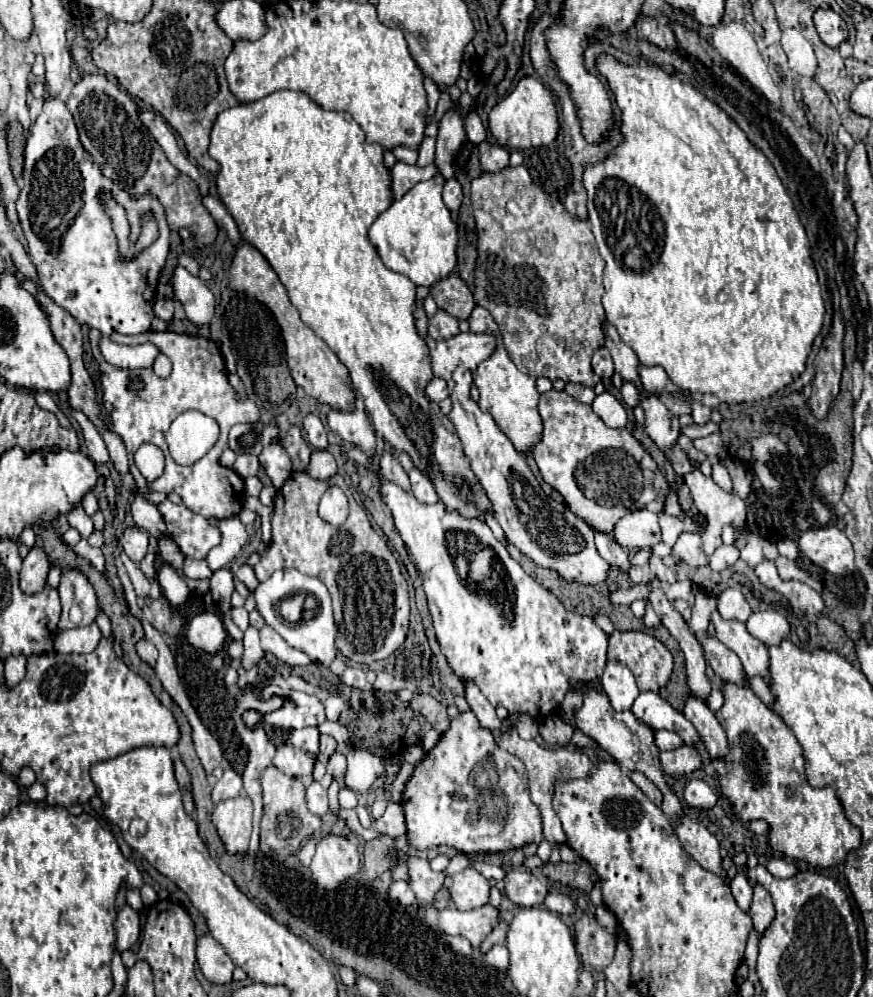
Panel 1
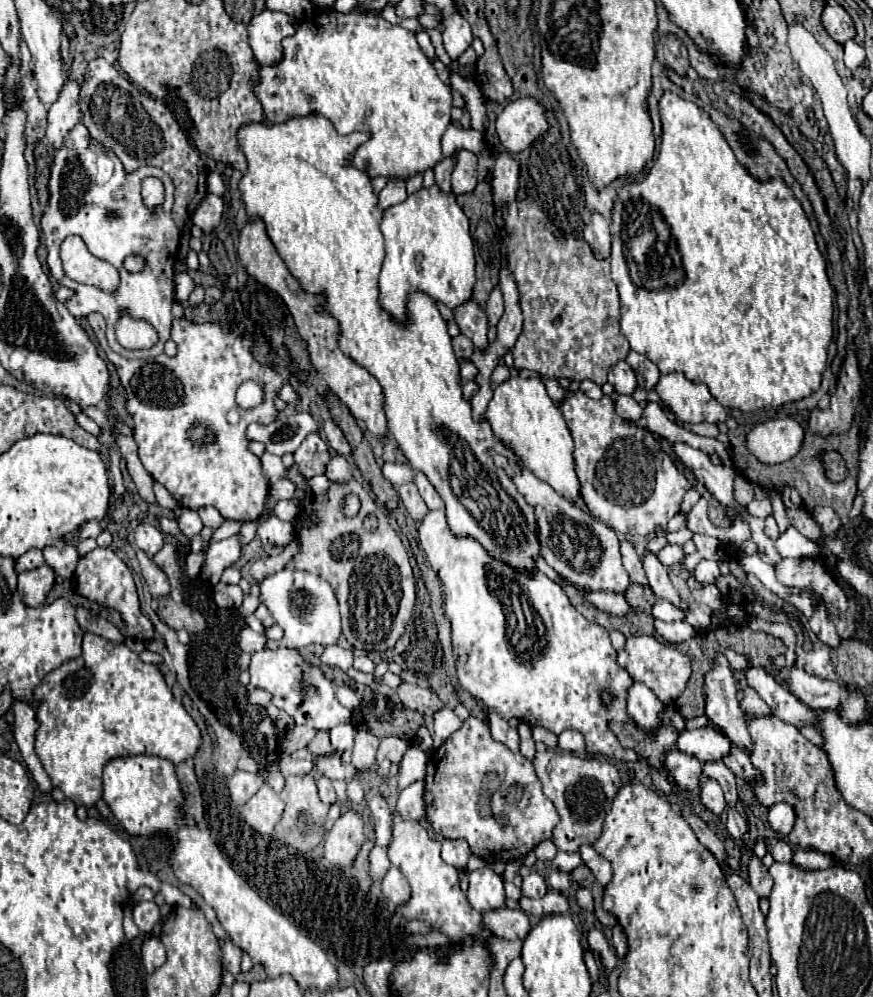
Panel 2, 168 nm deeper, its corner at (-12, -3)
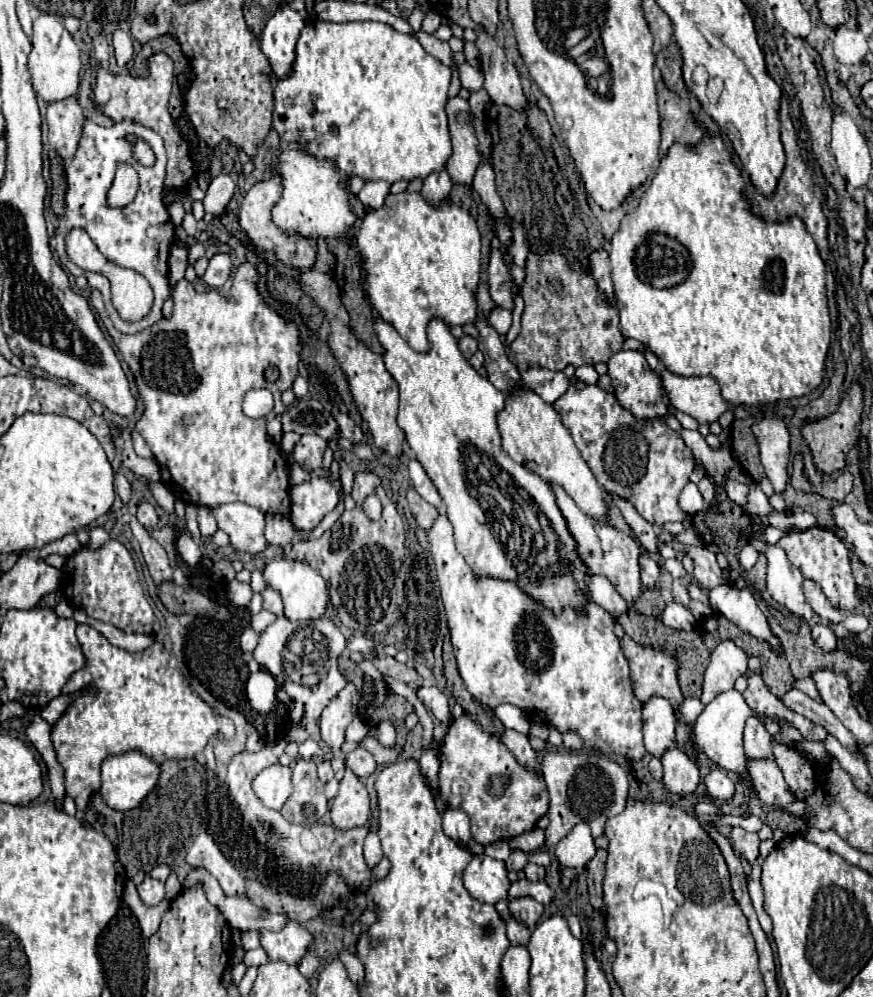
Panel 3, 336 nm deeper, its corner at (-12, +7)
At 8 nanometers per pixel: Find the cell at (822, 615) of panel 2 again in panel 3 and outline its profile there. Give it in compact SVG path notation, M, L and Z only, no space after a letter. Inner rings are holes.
M819 622L819 624L813 626L811 634L813 634L815 644L821 646L825 652L835 650L835 646L837 646L837 636L835 636L835 632L833 632L829 626L825 626L823 622Z

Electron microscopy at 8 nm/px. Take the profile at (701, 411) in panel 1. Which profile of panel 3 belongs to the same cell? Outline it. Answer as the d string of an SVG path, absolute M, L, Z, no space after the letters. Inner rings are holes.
M669 370L661 372L663 388L675 410L689 414L699 424L717 422L727 410L727 402L721 398L719 384L713 376L677 376Z

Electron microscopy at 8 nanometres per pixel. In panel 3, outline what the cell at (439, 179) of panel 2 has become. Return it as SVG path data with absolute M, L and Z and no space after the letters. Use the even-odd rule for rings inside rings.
M439 170L439 172L431 172L425 182L423 182L423 188L421 188L421 194L423 198L427 198L429 202L439 202L443 200L449 192L451 192L451 178L447 174L447 170Z

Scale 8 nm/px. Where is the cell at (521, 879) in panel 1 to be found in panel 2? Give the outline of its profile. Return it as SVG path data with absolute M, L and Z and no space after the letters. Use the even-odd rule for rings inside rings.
M531 872L527 878L523 878L521 892L527 898L543 898L543 894L547 892L547 884L545 884L543 876L539 876L537 872Z

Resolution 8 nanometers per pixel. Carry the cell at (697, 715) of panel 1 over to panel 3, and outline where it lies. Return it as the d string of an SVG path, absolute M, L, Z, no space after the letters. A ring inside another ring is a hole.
M773 758L771 760L747 760L745 774L751 782L751 788L755 790L757 798L763 804L779 806L793 816L807 814L805 800L799 800L791 794L791 790L787 788L787 784L783 780L783 774Z

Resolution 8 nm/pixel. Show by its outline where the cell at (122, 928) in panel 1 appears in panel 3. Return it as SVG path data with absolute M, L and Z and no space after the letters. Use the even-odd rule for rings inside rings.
M147 876L147 878L143 880L143 884L137 886L137 892L139 892L139 898L143 900L143 904L147 904L147 906L151 908L151 906L157 906L157 904L163 900L163 896L165 896L165 886L163 886L163 882L153 880L153 878Z

